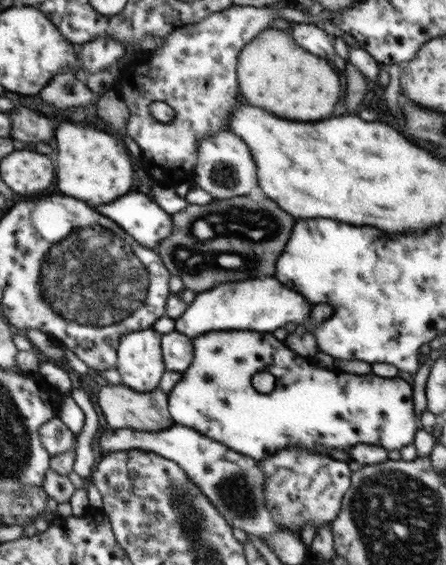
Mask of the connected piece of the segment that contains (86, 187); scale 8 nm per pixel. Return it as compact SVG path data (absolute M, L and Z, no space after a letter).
M68 120L59 124L55 137L58 145L58 191L64 195L80 197L90 207L96 207L113 203L132 189L134 167L130 163L130 155L114 135Z

